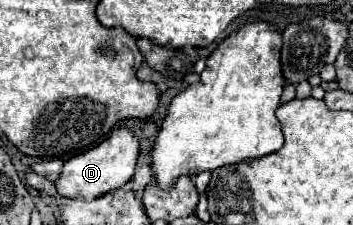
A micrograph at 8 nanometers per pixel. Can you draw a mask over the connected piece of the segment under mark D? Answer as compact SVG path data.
M126 127L114 129L112 135L104 143L80 153L80 155L74 155L64 163L62 177L58 179L56 189L66 199L84 199L84 201L98 199L98 197L110 193L112 189L124 187L132 179L138 153L140 153L140 149L138 149L136 135Z

